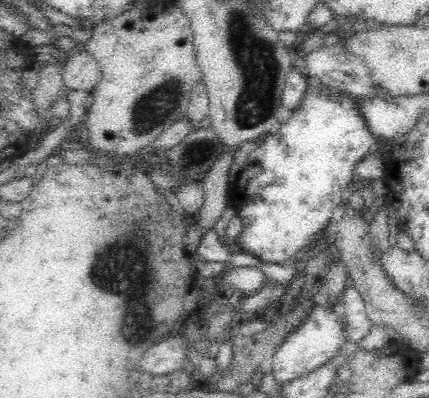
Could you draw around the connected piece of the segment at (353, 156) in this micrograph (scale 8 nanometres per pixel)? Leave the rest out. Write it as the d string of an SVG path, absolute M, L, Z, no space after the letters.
M313 79L307 84L306 92L304 92L304 98L300 100L300 104L292 110L292 116L286 124L277 125L277 127L270 131L268 136L264 138L264 141L257 148L252 151L245 164L244 170L241 170L234 182L234 188L231 190L231 198L233 207L238 215L238 218L242 221L242 232L236 239L241 248L247 250L249 254L257 256L261 262L272 262L272 264L288 265L294 262L296 254L300 252L306 252L310 248L313 248L316 242L321 236L324 236L324 230L334 214L334 210L340 206L342 202L342 196L344 196L344 190L348 188L350 180L352 180L352 170L356 170L355 166L360 162L367 154L373 151L372 146L376 146L376 137L368 130L368 126L364 123L364 117L360 115L360 110L357 108L357 102L354 97L339 92L337 89L328 88L314 81Z

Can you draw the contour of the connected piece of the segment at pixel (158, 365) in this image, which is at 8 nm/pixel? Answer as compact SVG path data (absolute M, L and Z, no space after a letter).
M166 336L154 346L147 348L141 356L139 368L156 375L182 370L185 365L186 349L179 336Z

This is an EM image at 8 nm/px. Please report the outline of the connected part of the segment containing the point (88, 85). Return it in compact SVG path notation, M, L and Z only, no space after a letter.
M79 49L70 54L63 70L63 84L68 90L81 90L86 95L100 78L100 65L92 54Z

